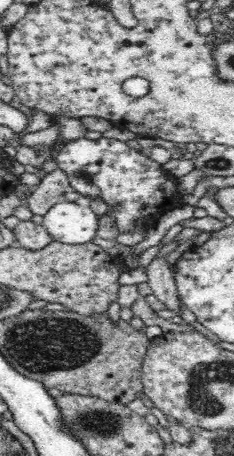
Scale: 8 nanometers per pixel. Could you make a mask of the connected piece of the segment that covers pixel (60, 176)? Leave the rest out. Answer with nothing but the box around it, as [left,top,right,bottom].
[26,169,70,216]

